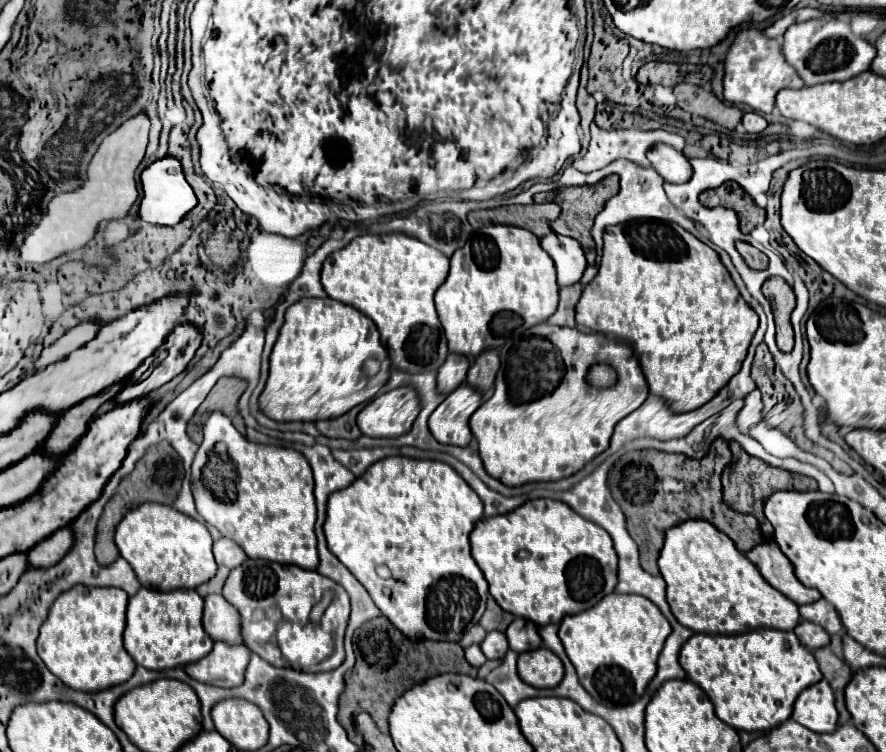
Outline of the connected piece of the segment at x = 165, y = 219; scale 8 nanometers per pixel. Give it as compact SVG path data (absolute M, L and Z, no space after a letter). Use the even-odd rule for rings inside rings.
M164 156L146 166L142 172L142 186L144 186L144 198L140 204L140 216L150 224L174 226L198 204L198 198L184 176L180 160L176 160L174 156Z

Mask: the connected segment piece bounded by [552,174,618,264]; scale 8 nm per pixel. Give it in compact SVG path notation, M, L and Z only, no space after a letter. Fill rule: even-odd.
M608 176L604 180L600 180L598 184L594 186L570 186L570 188L558 188L556 190L556 196L554 196L554 202L562 208L558 220L552 224L552 230L556 234L562 234L562 236L572 236L574 240L578 240L588 256L588 264L594 264L594 258L596 258L596 244L592 240L592 224L594 224L594 218L598 212L602 212L606 200L610 200L614 194L618 192L618 176Z

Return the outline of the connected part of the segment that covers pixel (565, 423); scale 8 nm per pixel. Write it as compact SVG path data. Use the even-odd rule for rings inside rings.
M538 324L538 326L532 326L528 332L524 332L522 338L516 338L516 340L510 340L508 344L504 344L504 348L500 348L500 358L502 358L502 368L500 368L500 372L496 376L494 394L492 394L490 400L486 400L476 410L476 414L472 414L470 428L472 428L474 438L478 440L480 458L484 462L486 472L492 478L500 480L502 484L506 484L506 486L522 486L522 484L528 484L528 482L552 482L552 480L562 480L562 478L568 478L568 476L576 474L578 470L584 468L586 462L590 462L594 456L602 454L608 448L610 436L614 432L614 426L624 416L628 416L630 412L634 412L636 408L640 408L640 404L644 404L644 400L648 398L648 384L646 384L646 378L642 374L642 368L638 364L638 358L632 352L632 348L628 344L624 344L624 342L608 340L602 334L584 334L584 332L576 330L576 328L560 328L560 326L550 326L550 324ZM596 364L608 364L608 366L612 366L614 372L616 372L616 384L612 384L610 388L596 388L596 386L588 384L586 382L586 374Z

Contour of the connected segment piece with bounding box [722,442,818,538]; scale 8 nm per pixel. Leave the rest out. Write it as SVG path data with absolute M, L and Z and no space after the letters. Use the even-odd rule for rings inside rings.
M730 442L732 450L732 462L722 474L722 486L724 486L724 502L732 508L736 508L742 514L752 514L762 528L762 534L766 538L772 536L772 526L766 522L764 516L764 502L778 490L816 490L818 484L812 478L796 476L792 472L780 472L780 468L768 468L762 460L752 460L752 456L744 456L744 450L736 442Z

